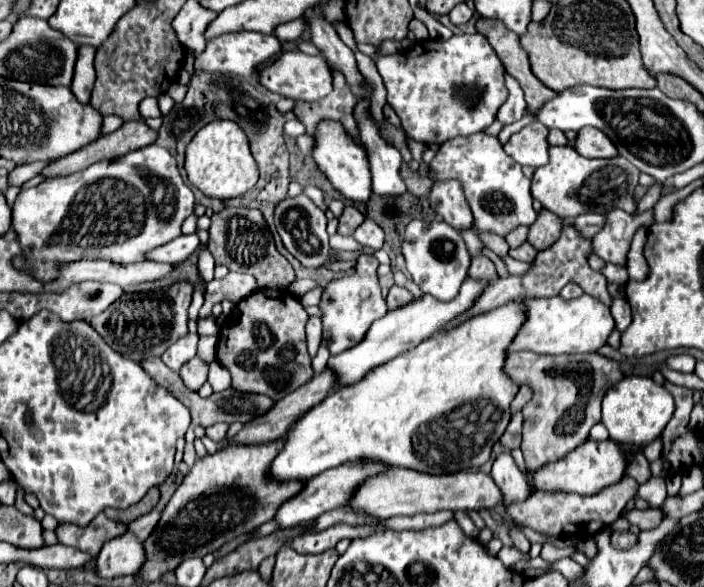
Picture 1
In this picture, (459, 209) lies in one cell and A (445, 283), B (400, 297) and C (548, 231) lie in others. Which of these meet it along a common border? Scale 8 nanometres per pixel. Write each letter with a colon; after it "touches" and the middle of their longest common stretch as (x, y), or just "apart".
A: touches (448, 223)
B: apart
C: apart

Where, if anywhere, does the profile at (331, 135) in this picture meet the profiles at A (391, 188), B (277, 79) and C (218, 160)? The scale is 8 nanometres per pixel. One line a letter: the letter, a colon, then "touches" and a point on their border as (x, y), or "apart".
A: touches (369, 167)
B: apart
C: apart

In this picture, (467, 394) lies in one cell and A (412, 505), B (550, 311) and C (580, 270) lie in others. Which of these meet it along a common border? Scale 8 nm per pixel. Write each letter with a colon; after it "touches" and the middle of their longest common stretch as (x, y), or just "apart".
A: touches (432, 473)
B: touches (520, 327)
C: touches (487, 311)

